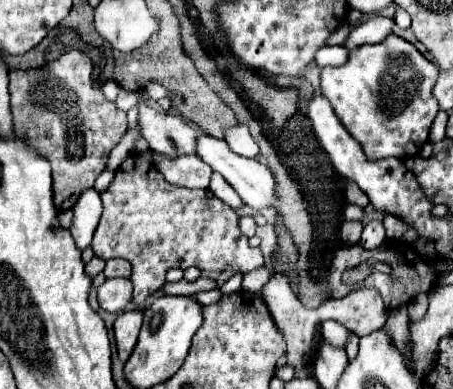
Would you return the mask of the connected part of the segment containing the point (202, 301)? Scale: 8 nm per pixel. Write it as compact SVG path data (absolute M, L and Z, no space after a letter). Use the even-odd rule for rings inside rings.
M213 289L213 291L201 291L201 293L195 293L193 295L197 299L199 305L213 305L221 299L221 291L219 289Z

